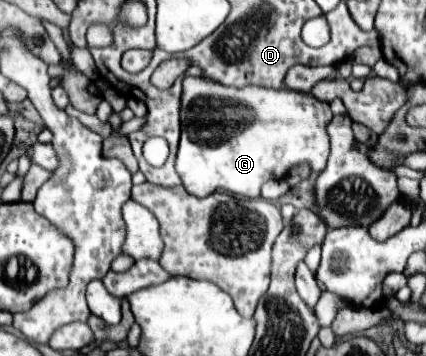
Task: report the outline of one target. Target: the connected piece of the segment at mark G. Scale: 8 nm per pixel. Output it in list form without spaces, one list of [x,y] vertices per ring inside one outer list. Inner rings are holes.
[[[185,77],[181,93],[181,141],[175,169],[195,197],[207,197],[211,191],[227,191],[245,197],[259,197],[261,185],[269,179],[283,179],[289,169],[307,163],[319,173],[327,165],[329,135],[326,126],[333,119],[331,107],[311,93],[293,89],[271,89],[247,85],[243,89],[221,85],[209,77]]]

